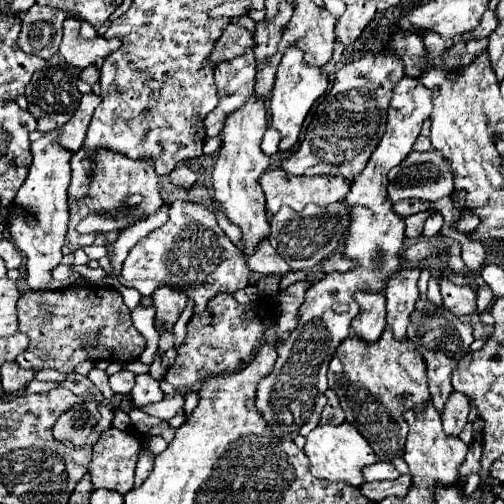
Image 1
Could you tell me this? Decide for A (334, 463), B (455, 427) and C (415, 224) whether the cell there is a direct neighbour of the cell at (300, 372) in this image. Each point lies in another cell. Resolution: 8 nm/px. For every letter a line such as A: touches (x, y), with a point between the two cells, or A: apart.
A: touches (312, 429)
B: apart
C: touches (405, 230)

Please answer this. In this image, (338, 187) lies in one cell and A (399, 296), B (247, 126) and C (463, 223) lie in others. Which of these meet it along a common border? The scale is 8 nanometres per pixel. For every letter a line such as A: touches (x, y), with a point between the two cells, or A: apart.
A: apart
B: touches (263, 193)
C: apart

